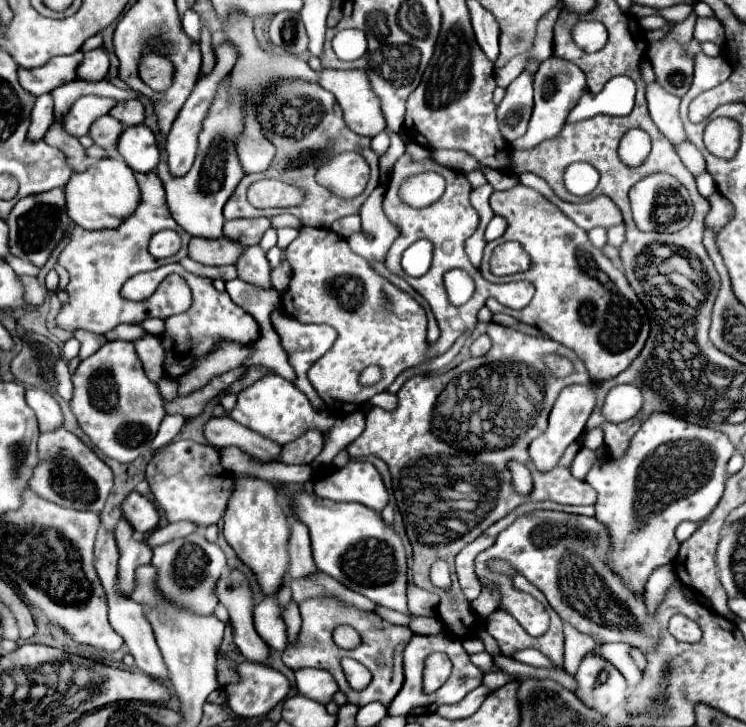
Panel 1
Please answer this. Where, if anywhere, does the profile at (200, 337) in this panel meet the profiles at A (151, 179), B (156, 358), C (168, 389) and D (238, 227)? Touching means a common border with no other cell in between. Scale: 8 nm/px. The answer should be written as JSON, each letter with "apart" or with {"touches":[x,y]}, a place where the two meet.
{"A":{"touches":[190,293]},"B":{"touches":[164,355]},"C":{"touches":[170,377]},"D":"apart"}

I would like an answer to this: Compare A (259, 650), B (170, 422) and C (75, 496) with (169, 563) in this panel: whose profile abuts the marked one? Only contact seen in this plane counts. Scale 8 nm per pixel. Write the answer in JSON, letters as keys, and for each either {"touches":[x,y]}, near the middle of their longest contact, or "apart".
{"A":{"touches":[217,583]},"B":"apart","C":"apart"}

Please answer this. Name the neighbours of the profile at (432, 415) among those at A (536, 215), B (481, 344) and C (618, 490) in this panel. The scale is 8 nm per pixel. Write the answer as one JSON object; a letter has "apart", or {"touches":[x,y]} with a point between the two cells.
{"A":{"touches":[561,344]},"B":{"touches":[488,348]},"C":{"touches":[594,489]}}

